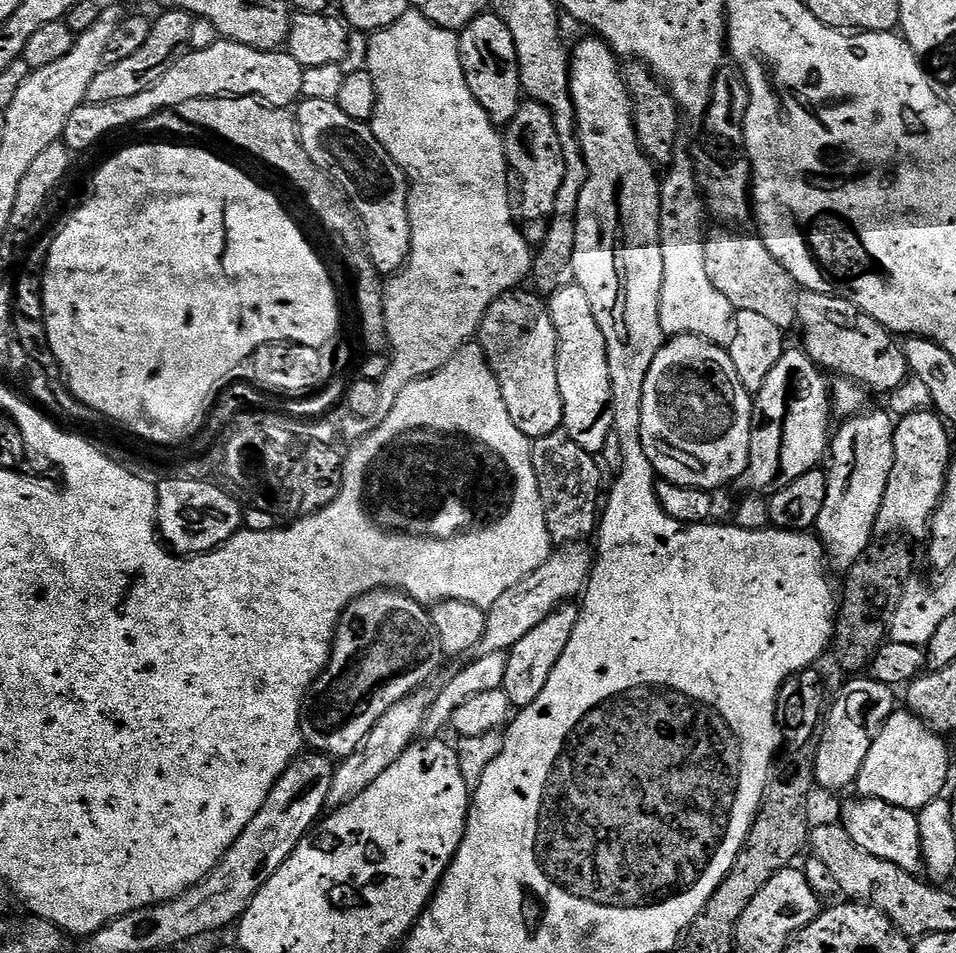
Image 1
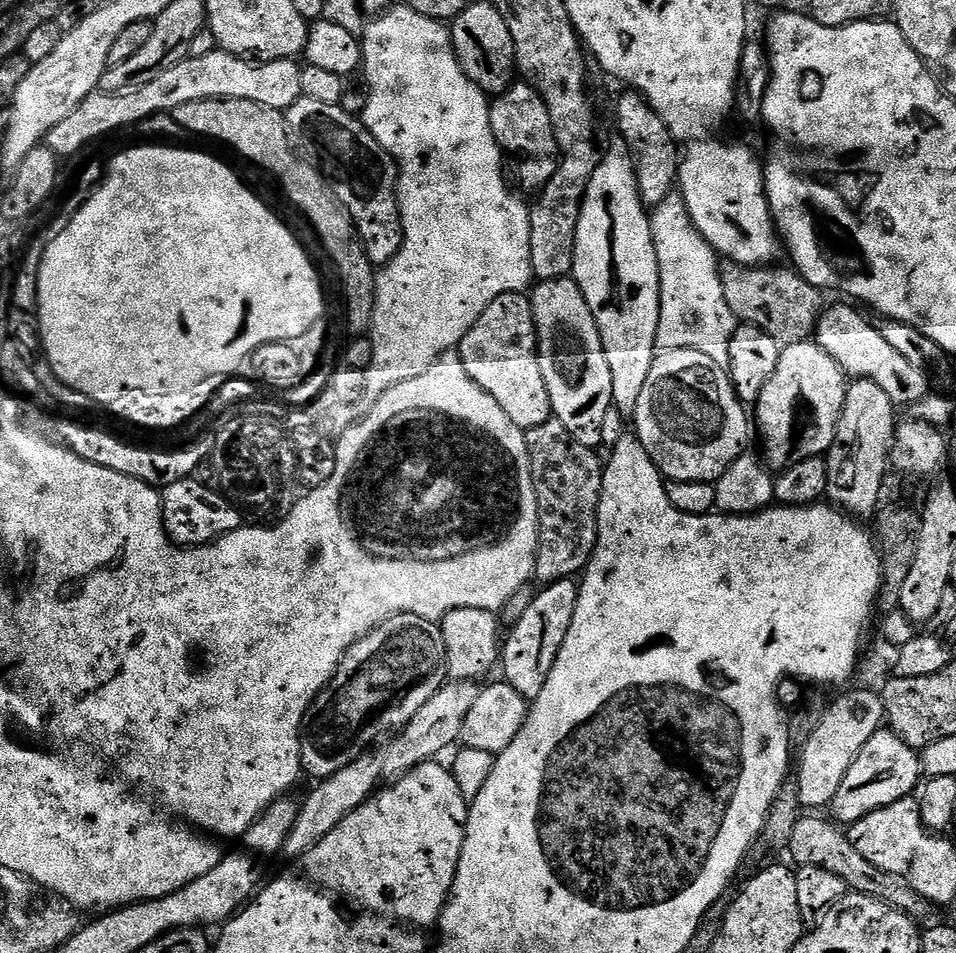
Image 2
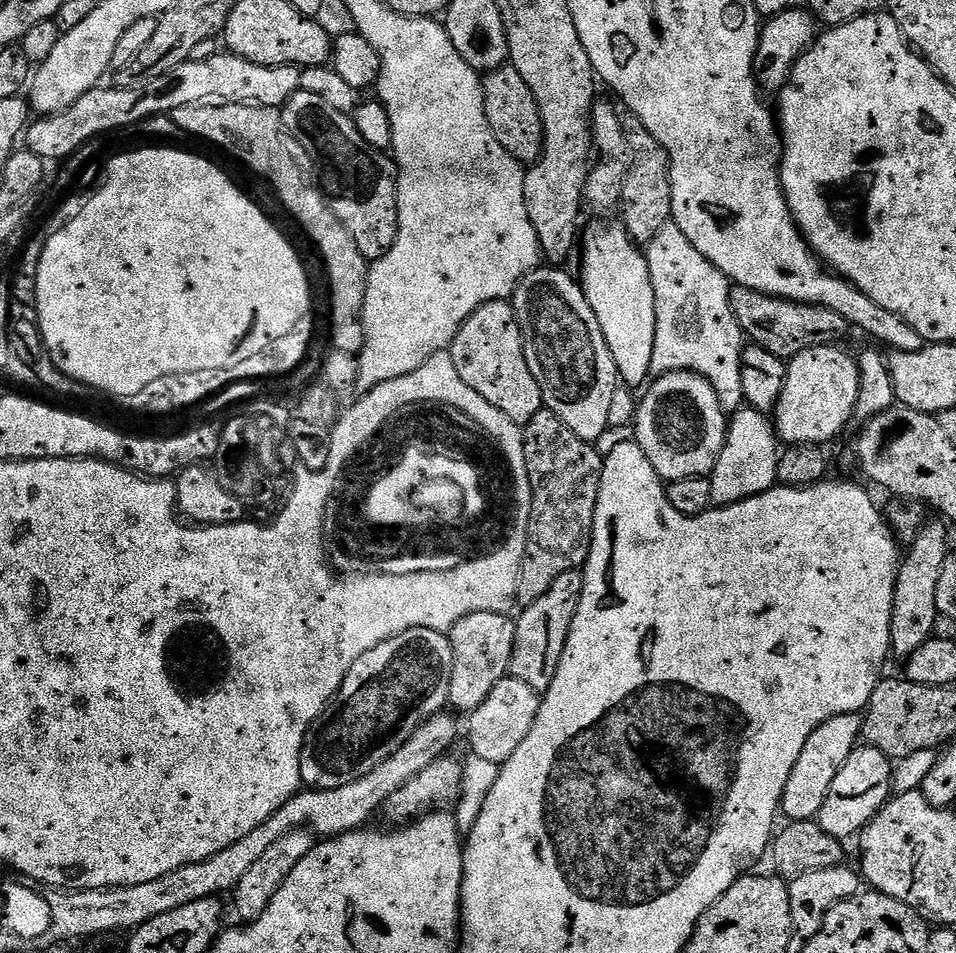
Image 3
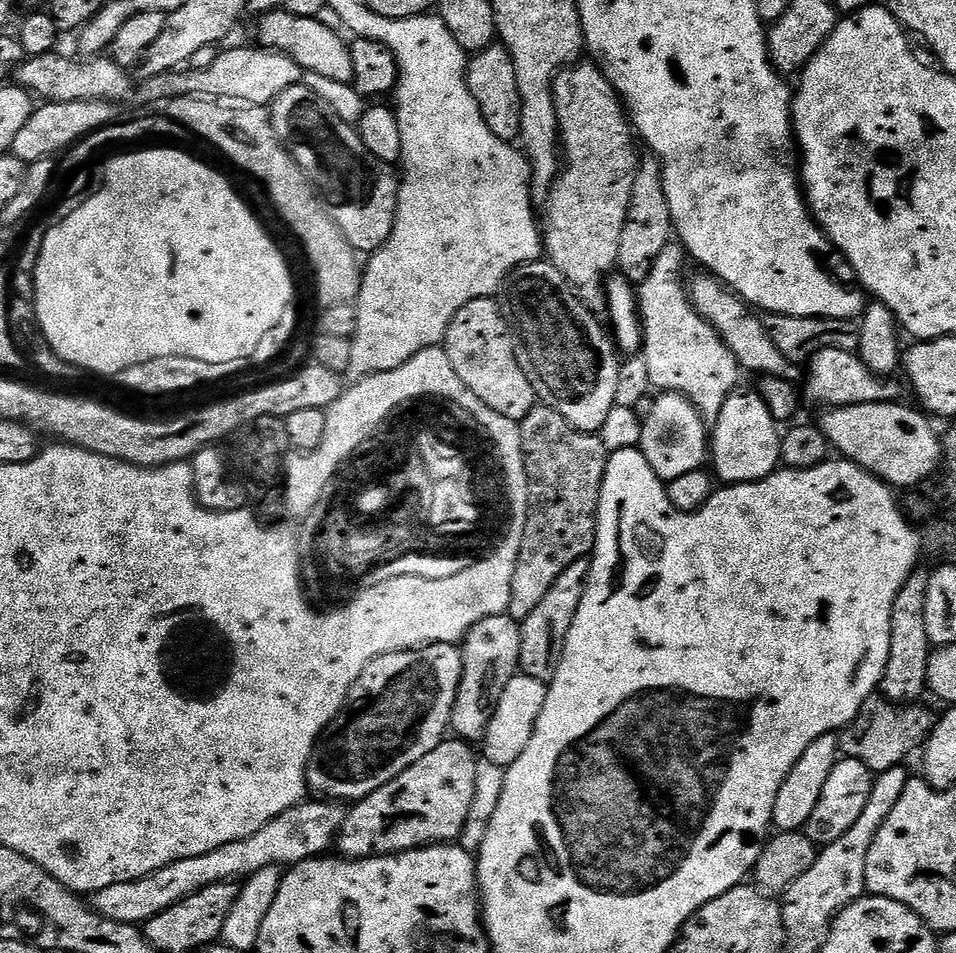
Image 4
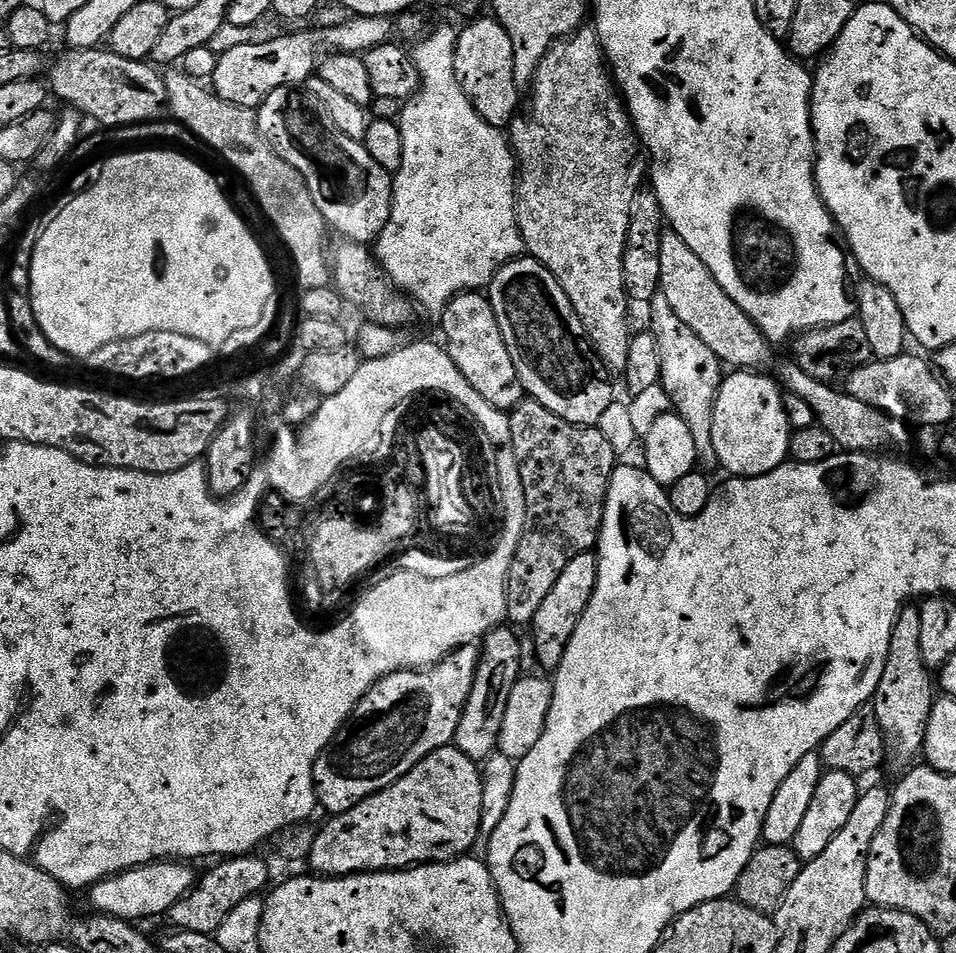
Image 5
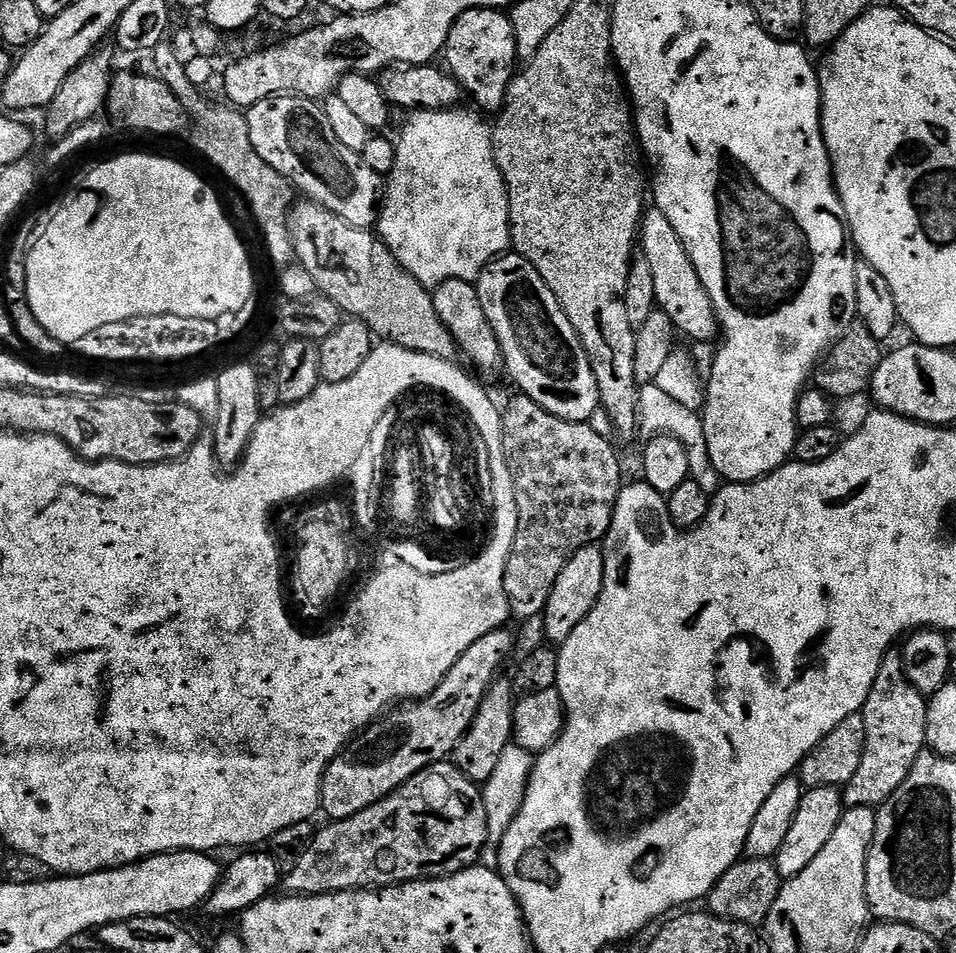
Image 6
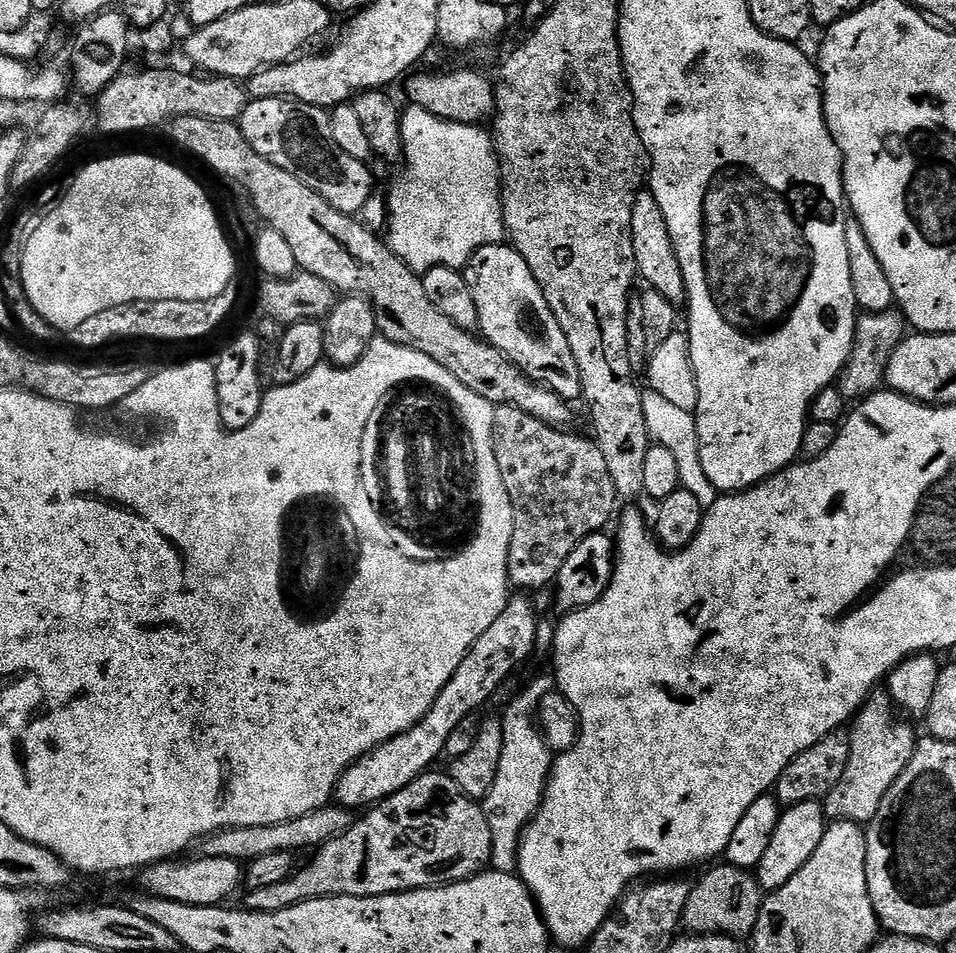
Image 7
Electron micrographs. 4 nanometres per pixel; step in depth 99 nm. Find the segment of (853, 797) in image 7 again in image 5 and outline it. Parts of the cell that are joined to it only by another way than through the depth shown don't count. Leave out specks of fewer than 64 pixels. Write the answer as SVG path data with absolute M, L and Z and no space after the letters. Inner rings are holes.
M919 607L901 608L890 634L890 650L882 670L882 678L870 701L870 710L876 716L887 751L891 755L893 752L900 760L912 760L921 755L930 710L934 703L934 676L922 658L922 646L918 639L921 634L922 618Z

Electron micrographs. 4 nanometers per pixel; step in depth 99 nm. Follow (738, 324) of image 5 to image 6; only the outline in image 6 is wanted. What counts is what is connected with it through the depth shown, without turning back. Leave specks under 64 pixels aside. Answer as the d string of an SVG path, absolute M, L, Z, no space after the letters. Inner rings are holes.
M655 206L649 207L640 218L638 248L644 251L641 252L642 259L649 263L651 277L654 278L655 307L664 312L666 318L670 318L681 337L715 341L718 325L710 294L706 294L702 278L698 278L698 270L694 270L694 262L690 262L690 254L686 254L686 246L682 246L674 226L670 226L670 218L666 218L666 214L662 214L662 210Z

